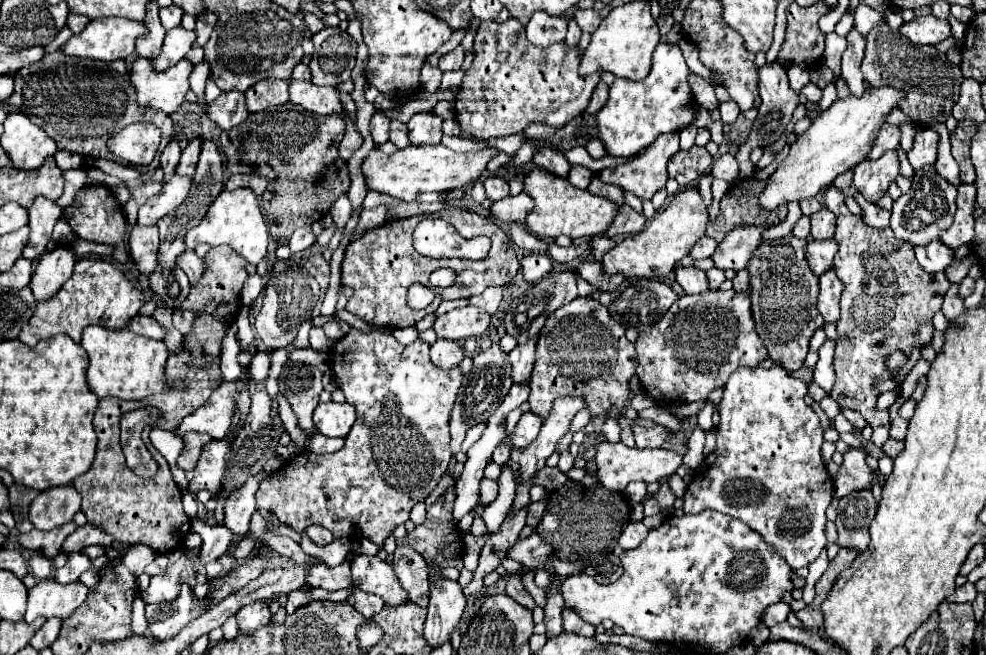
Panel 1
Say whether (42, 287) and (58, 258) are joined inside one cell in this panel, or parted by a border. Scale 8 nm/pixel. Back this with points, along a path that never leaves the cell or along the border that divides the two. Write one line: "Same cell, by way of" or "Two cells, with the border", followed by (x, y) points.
Same cell, by way of (46, 270)

